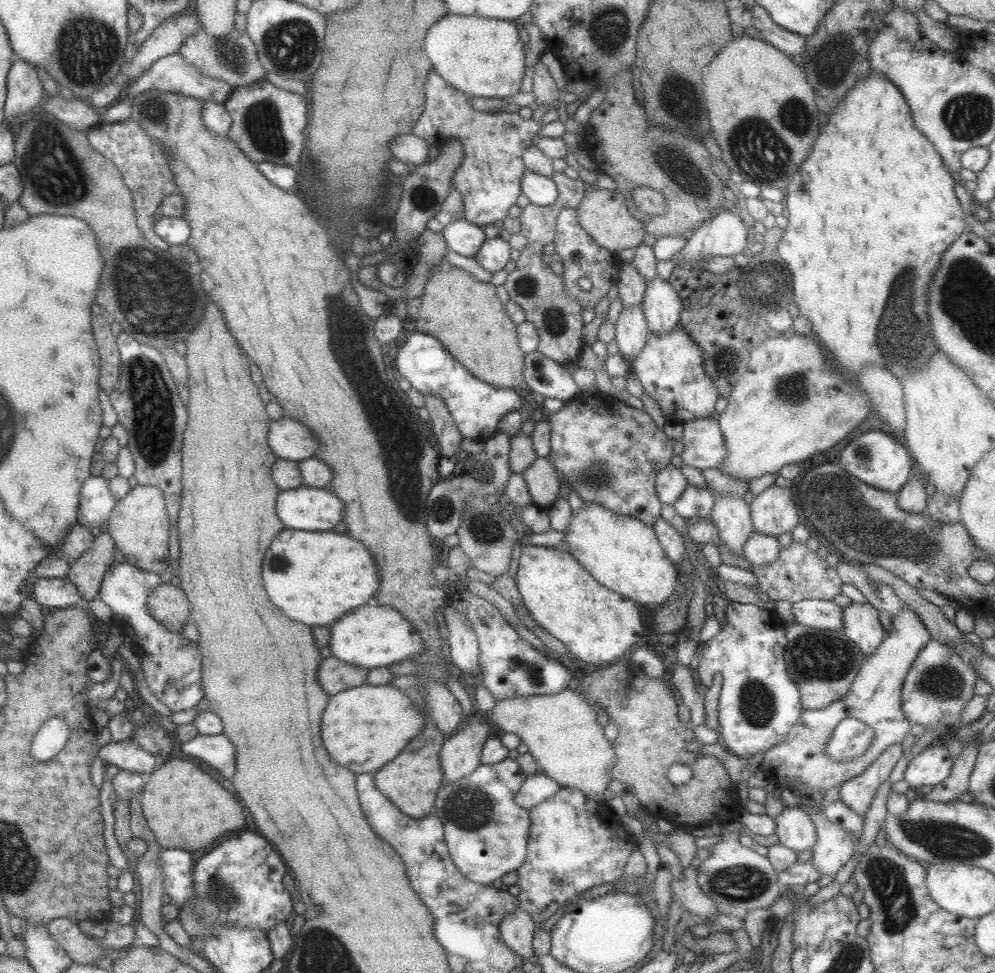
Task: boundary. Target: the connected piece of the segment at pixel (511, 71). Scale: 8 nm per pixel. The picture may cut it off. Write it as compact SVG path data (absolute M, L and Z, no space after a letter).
M444 16L426 36L426 54L434 70L467 96L507 99L520 93L525 71L524 44L516 22L478 16Z

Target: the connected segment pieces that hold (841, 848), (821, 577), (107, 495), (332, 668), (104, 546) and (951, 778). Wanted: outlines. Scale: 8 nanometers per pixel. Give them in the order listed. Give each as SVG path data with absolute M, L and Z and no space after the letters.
M828 813L814 814L812 820L817 830L817 843L811 848L814 868L821 876L834 877L854 856L857 845L851 834L829 819Z
M796 542L785 548L783 547L778 558L764 566L754 566L752 572L758 579L756 591L767 594L768 598L777 604L784 600L794 604L802 600L817 599L832 601L835 596L842 595L842 580L837 569L830 567L828 562L820 559L817 551L811 551L804 542Z
M90 475L80 489L77 522L92 529L111 518L116 499L109 489L109 480Z
M336 657L323 658L317 670L320 686L330 695L363 685L369 669L346 664Z
M107 531L95 536L92 546L70 564L66 578L78 589L85 604L98 594L106 570L116 559L120 559L120 555Z
M977 736L965 743L963 751L953 762L950 774L923 797L934 802L956 801L961 794L969 792L969 778L974 768L979 746Z

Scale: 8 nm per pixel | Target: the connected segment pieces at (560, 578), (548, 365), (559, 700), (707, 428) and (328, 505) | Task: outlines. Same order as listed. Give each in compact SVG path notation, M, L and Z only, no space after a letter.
M560 546L522 547L516 585L530 615L539 626L566 644L580 666L614 662L644 634L639 604L600 585L572 553Z
M536 349L525 354L524 383L545 398L563 402L576 398L581 388L564 365Z
M574 687L558 695L532 695L519 696L511 699L498 699L495 707L489 710L487 720L496 725L502 731L516 734L529 748L539 768L544 770L546 776L550 776L564 787L577 788L584 792L592 800L605 800L604 792L611 781L609 768L616 762L613 744L604 737L605 728L600 726L597 720L597 710L580 695Z
M711 417L685 421L678 442L682 464L700 470L719 468L727 450L719 422Z
M300 485L290 490L280 490L275 503L278 518L285 528L294 530L332 530L343 517L343 502L325 488Z

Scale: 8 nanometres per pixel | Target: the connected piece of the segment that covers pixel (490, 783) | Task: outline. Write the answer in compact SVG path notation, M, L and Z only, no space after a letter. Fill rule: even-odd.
M504 759L488 765L481 762L480 766L462 780L443 784L438 791L434 814L439 816L445 830L445 843L454 865L468 880L475 883L491 885L503 874L518 870L526 860L528 833L531 825L529 811L520 808L514 800L527 775L520 769L518 762Z

